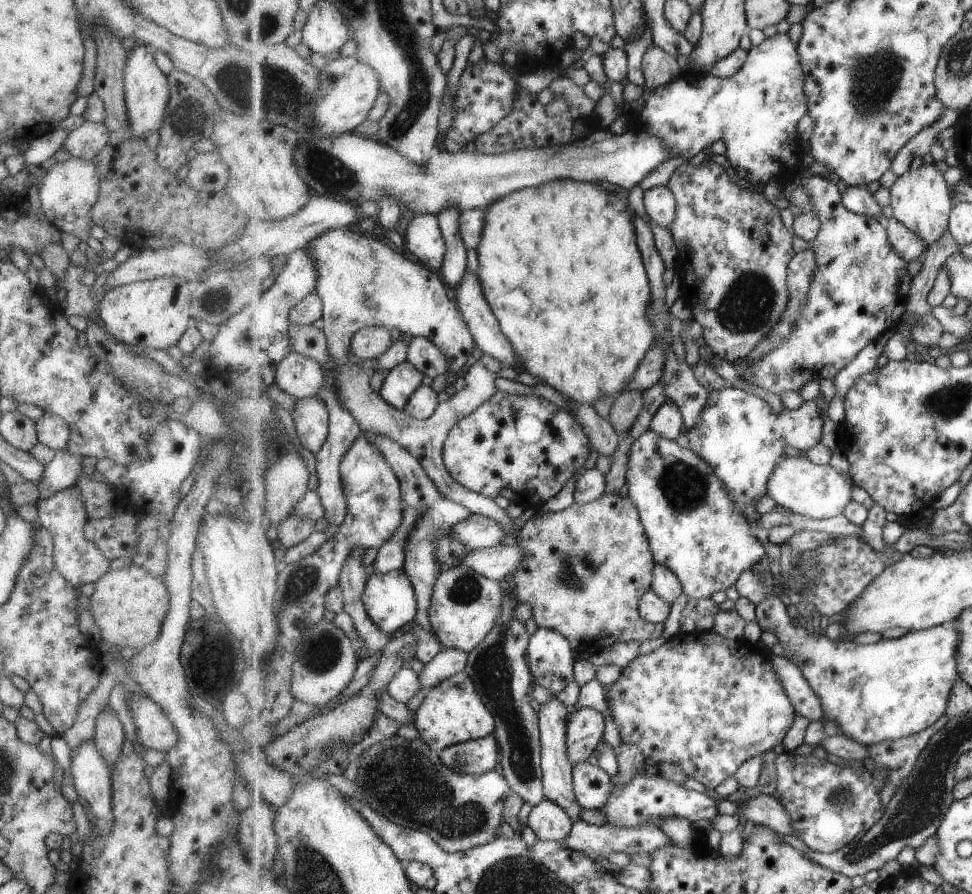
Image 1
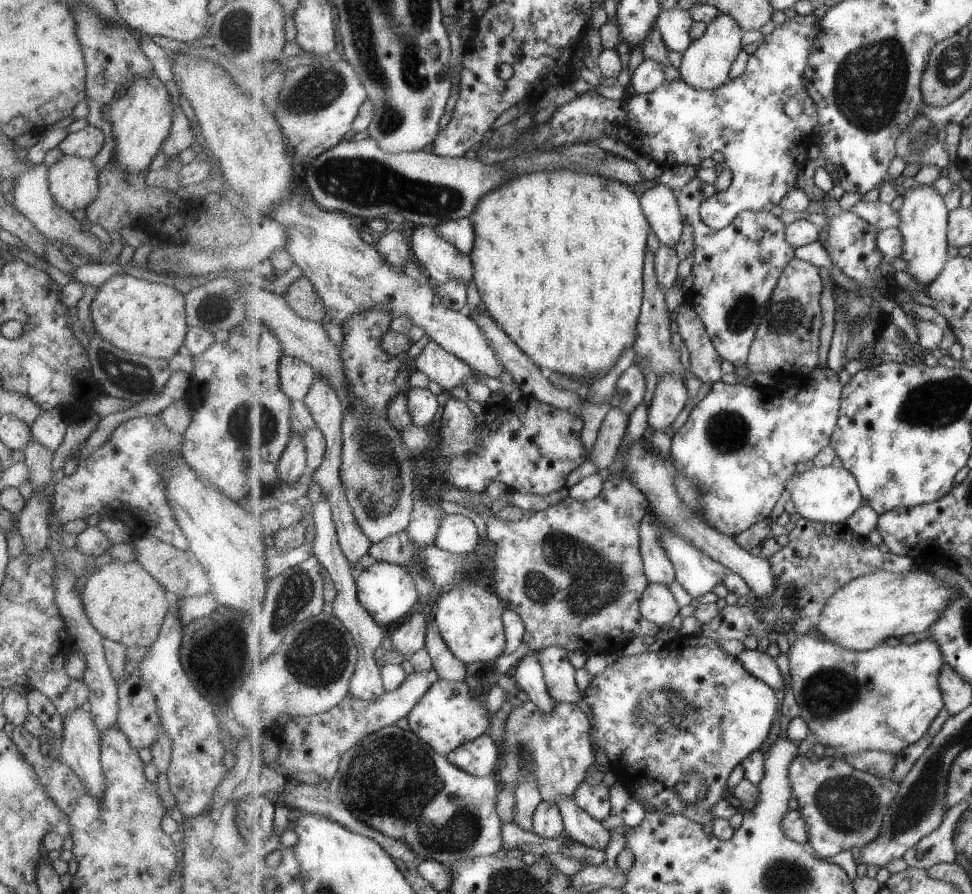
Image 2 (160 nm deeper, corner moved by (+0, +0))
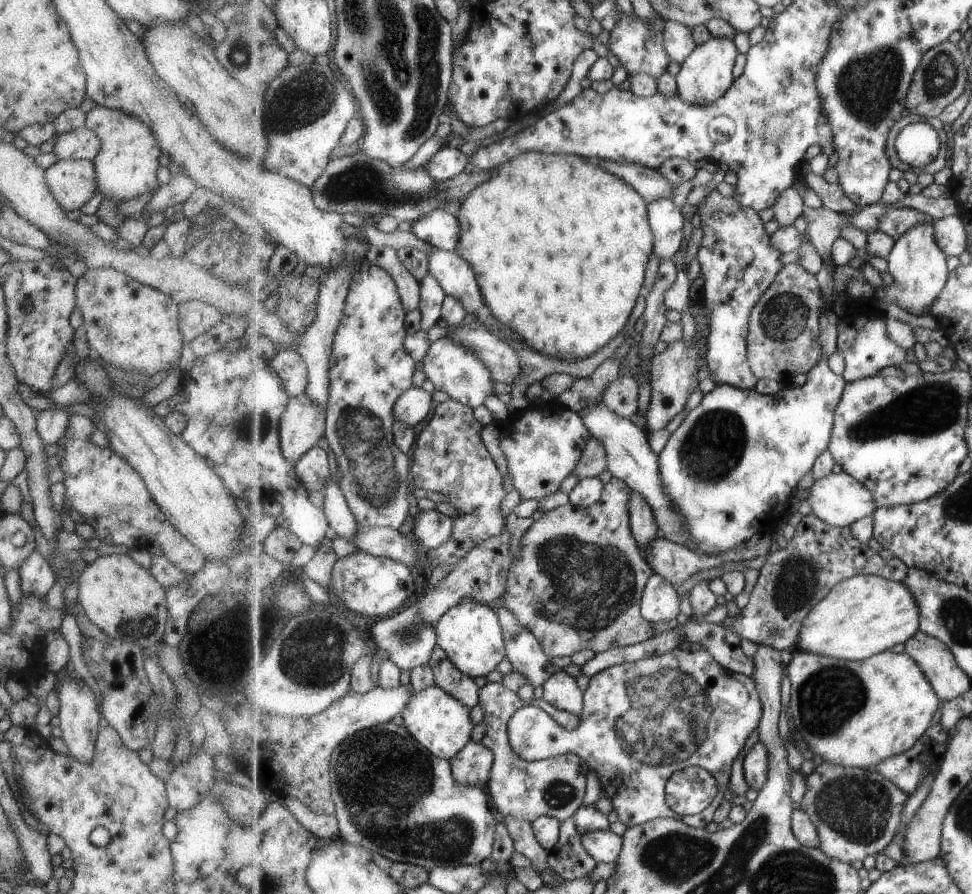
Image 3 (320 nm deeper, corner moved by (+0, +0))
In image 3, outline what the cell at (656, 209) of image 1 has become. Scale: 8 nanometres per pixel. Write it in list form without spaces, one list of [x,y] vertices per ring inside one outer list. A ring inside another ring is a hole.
[[[669,199],[648,203],[648,212],[654,232],[654,253],[661,262],[671,261],[685,238],[685,216]]]

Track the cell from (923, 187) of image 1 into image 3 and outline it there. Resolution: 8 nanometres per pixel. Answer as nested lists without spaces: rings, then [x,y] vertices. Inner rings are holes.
[[[924,223],[908,230],[899,240],[896,240],[894,249],[887,258],[888,271],[893,275],[894,283],[889,287],[877,287],[875,299],[884,302],[893,302],[908,313],[921,316],[930,312],[930,306],[939,298],[941,291],[946,287],[950,278],[949,268],[947,268],[947,255],[939,246],[934,235],[935,223]]]

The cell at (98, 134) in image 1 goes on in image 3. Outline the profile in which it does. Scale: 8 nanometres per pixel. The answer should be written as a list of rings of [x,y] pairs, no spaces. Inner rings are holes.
[[[83,126],[57,135],[52,151],[58,159],[90,161],[98,153],[99,147],[99,139],[91,130]]]

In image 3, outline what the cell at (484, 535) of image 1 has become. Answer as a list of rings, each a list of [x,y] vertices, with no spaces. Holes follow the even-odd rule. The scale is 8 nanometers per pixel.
[[[437,510],[420,511],[413,521],[413,536],[425,548],[423,552],[440,547],[453,535],[454,520]]]

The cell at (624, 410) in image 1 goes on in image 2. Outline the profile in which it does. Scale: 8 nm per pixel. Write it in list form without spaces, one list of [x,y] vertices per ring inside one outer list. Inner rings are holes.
[[[619,407],[612,408],[601,425],[596,445],[593,447],[589,459],[602,472],[614,463],[616,456],[622,448],[622,442],[630,423],[630,416]]]

